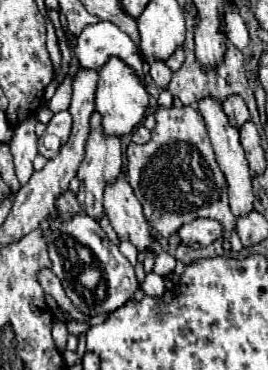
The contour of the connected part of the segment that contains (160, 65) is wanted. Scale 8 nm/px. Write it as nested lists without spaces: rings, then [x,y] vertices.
[[[163,60],[151,62],[151,72],[149,74],[151,74],[151,78],[153,78],[153,82],[157,86],[167,88],[167,80],[171,80],[171,70],[169,70],[169,66]]]

